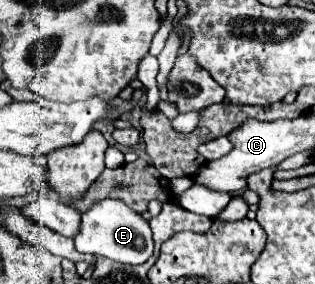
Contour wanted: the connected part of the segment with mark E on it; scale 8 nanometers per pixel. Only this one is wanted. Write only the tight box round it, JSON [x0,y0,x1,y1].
[76,200,152,264]

